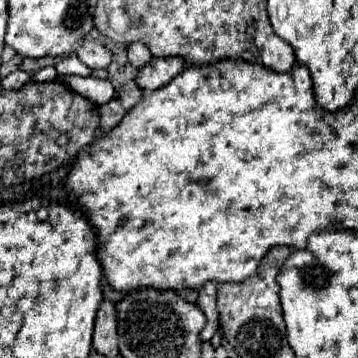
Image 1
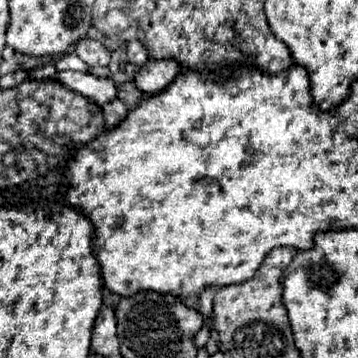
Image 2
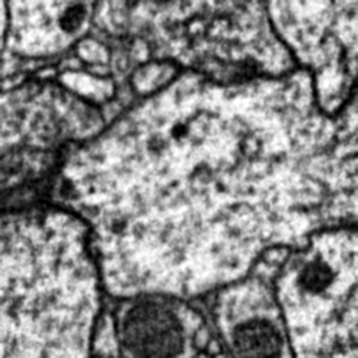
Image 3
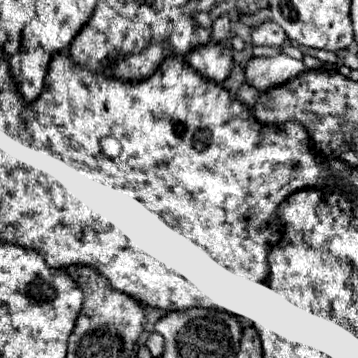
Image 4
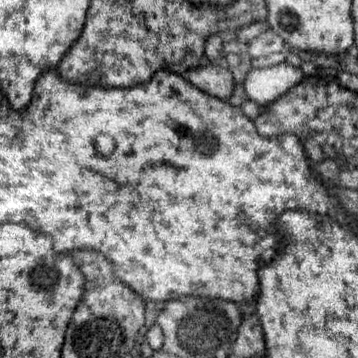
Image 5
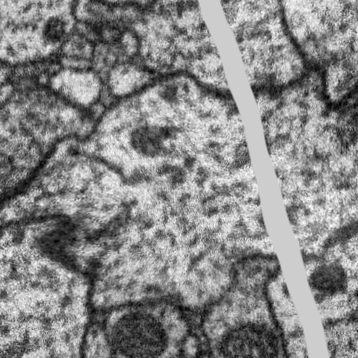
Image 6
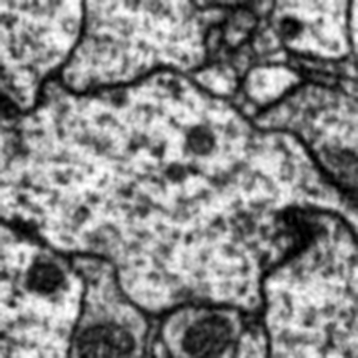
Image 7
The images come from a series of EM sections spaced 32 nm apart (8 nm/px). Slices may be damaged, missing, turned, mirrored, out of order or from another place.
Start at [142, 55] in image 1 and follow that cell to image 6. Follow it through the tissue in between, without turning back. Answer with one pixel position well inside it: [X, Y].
[129, 45]

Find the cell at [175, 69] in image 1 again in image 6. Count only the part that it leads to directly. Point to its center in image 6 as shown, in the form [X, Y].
[124, 80]

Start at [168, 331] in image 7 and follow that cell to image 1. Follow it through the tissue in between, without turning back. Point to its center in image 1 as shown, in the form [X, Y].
[158, 332]

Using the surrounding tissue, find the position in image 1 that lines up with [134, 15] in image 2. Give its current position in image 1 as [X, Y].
[137, 14]

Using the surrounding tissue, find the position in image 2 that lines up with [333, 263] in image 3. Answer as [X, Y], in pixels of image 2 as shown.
[340, 263]

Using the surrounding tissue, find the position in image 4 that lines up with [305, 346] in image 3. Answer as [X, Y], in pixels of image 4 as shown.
[50, 357]

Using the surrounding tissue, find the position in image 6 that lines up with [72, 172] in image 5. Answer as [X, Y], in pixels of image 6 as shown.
[292, 173]

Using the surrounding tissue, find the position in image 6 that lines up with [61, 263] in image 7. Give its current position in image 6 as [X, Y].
[312, 266]

